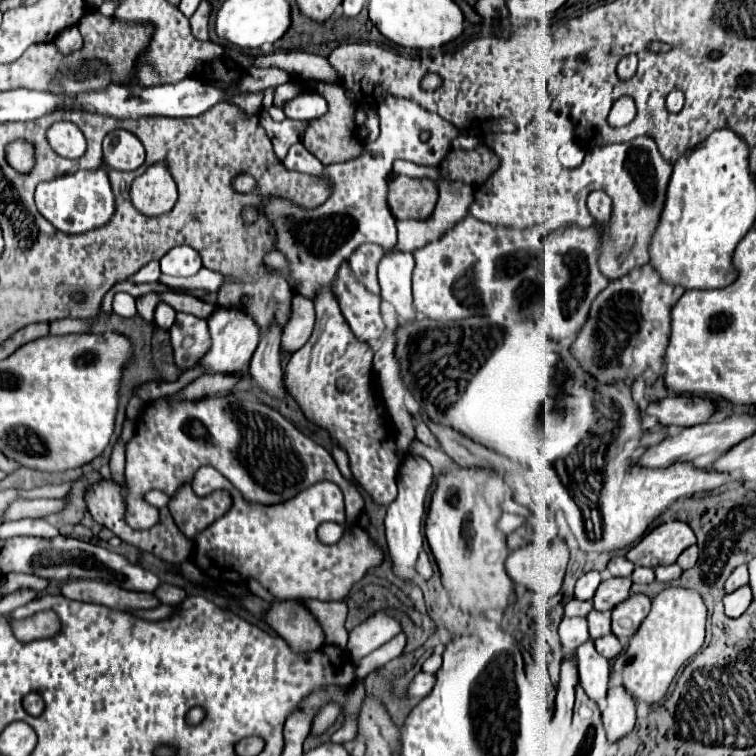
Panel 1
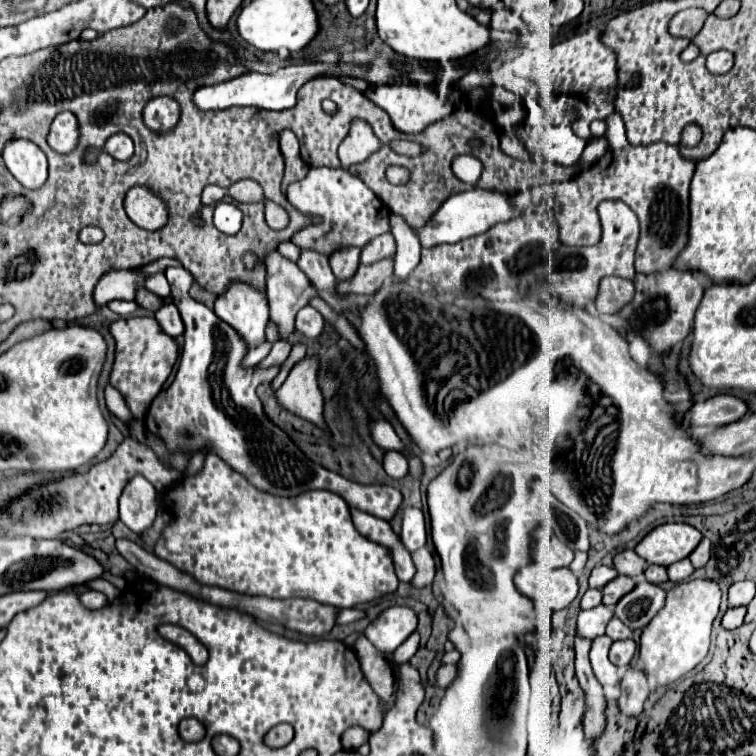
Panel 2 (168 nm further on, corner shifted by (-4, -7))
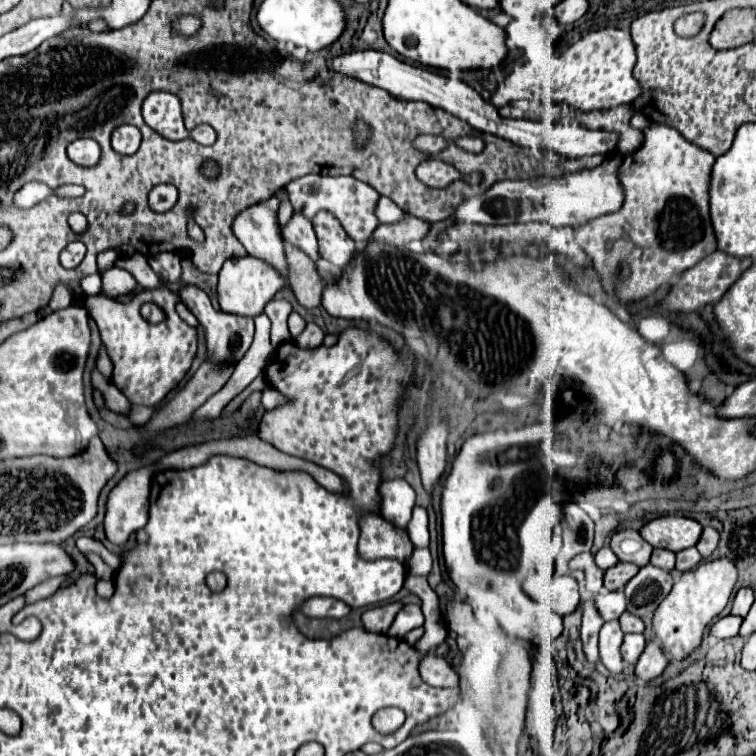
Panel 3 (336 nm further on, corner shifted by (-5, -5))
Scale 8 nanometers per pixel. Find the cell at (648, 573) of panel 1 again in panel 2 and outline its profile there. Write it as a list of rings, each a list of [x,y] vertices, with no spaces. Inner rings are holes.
[[[647,566],[647,570],[645,570],[645,578],[649,580],[649,582],[653,582],[653,584],[661,584],[661,582],[667,582],[669,578],[667,578],[667,568],[663,568],[663,566]]]

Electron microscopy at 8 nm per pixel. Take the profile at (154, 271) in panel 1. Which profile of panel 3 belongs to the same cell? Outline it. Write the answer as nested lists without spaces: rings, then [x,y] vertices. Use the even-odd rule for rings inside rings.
[[[106,250],[106,252],[98,254],[98,270],[100,270],[100,274],[104,274],[104,272],[110,270],[110,268],[114,268],[114,262],[116,262],[118,258],[120,258],[120,256],[118,256],[116,250]]]

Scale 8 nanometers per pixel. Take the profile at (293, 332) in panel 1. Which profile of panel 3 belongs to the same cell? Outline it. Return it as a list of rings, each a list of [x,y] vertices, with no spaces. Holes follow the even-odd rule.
[[[284,242],[284,248],[288,250],[288,262],[292,262],[292,270],[298,272],[292,280],[296,300],[306,310],[318,308],[322,304],[322,286],[320,278],[316,278],[316,264],[308,262],[308,258],[300,254],[300,250],[292,250],[288,242]]]

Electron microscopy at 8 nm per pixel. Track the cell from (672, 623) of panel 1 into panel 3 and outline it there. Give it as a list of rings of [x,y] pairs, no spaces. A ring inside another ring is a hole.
[[[726,558],[704,562],[694,570],[684,572],[674,582],[672,592],[660,602],[652,618],[654,640],[660,644],[668,660],[684,660],[700,648],[706,624],[710,624],[726,608],[734,584],[736,584],[736,568]]]

